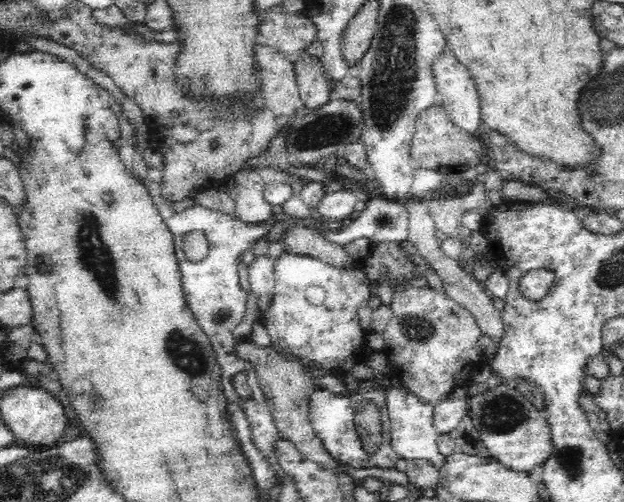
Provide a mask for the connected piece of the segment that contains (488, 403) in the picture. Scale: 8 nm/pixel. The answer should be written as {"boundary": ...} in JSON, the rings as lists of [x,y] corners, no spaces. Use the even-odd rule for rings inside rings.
{"boundary":[[[502,382],[498,386],[488,388],[482,393],[471,396],[468,407],[468,415],[480,432],[485,449],[490,452],[492,459],[504,465],[505,468],[529,475],[534,467],[544,465],[544,462],[552,455],[554,446],[552,445],[550,424],[545,413],[532,405],[532,402],[527,397],[524,397],[516,387],[513,388]]]}

